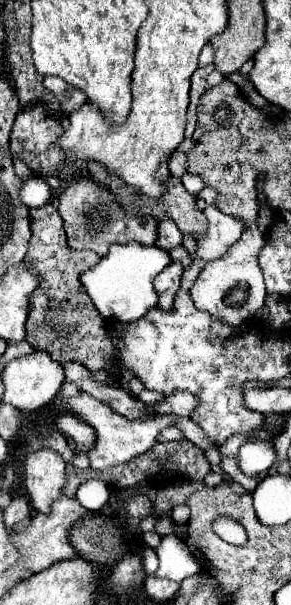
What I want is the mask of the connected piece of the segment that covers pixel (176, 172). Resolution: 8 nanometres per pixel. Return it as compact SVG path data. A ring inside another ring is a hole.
M176 150L170 160L168 160L168 166L170 166L170 174L174 178L182 178L186 172L188 172L188 158L186 154L182 154L180 150Z

